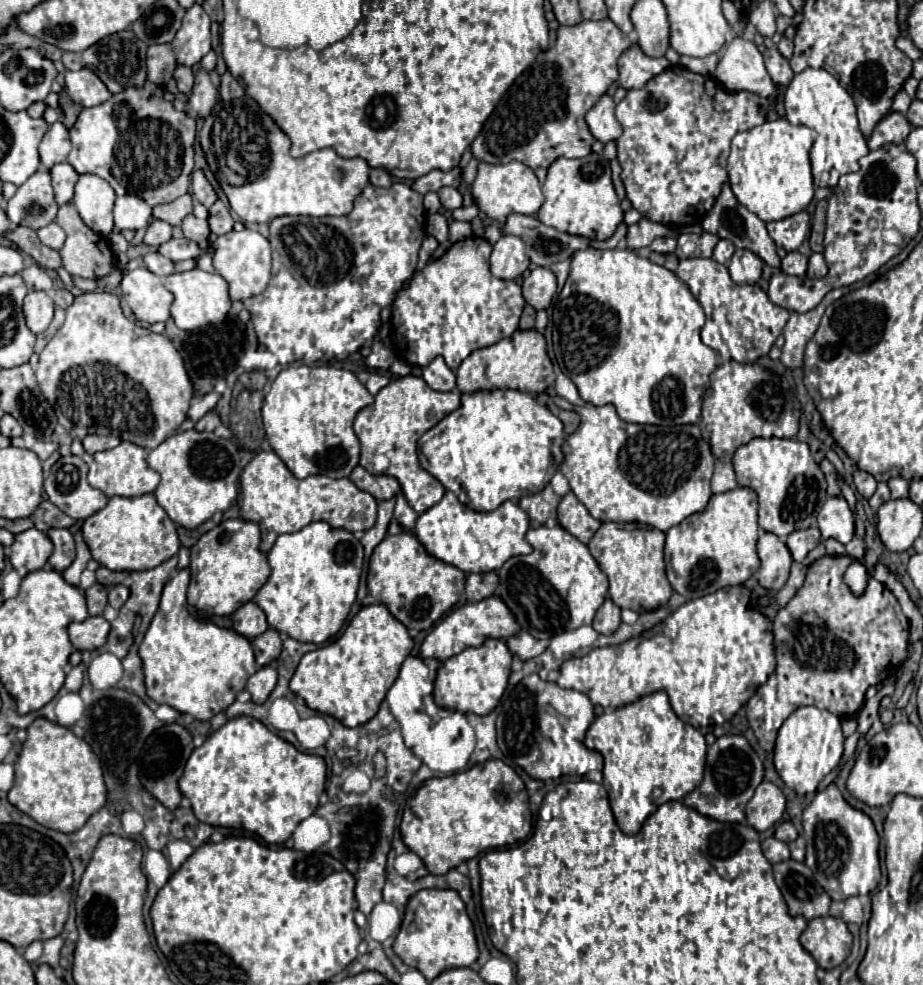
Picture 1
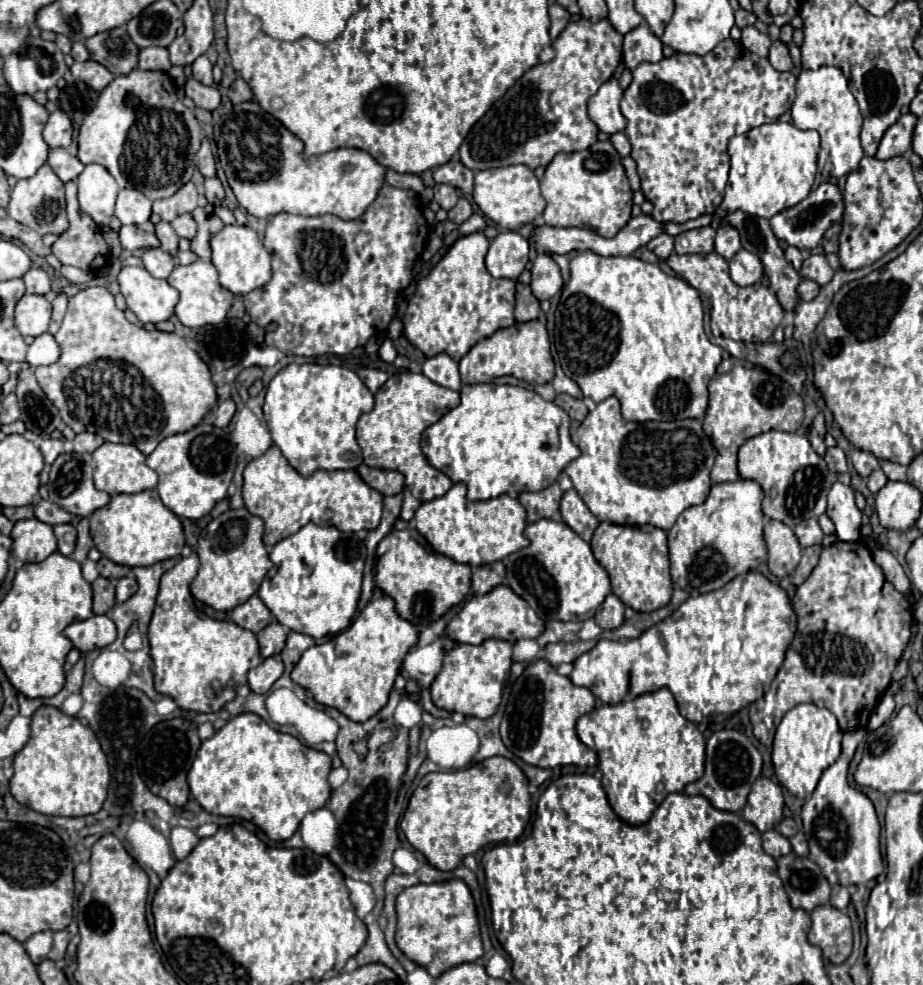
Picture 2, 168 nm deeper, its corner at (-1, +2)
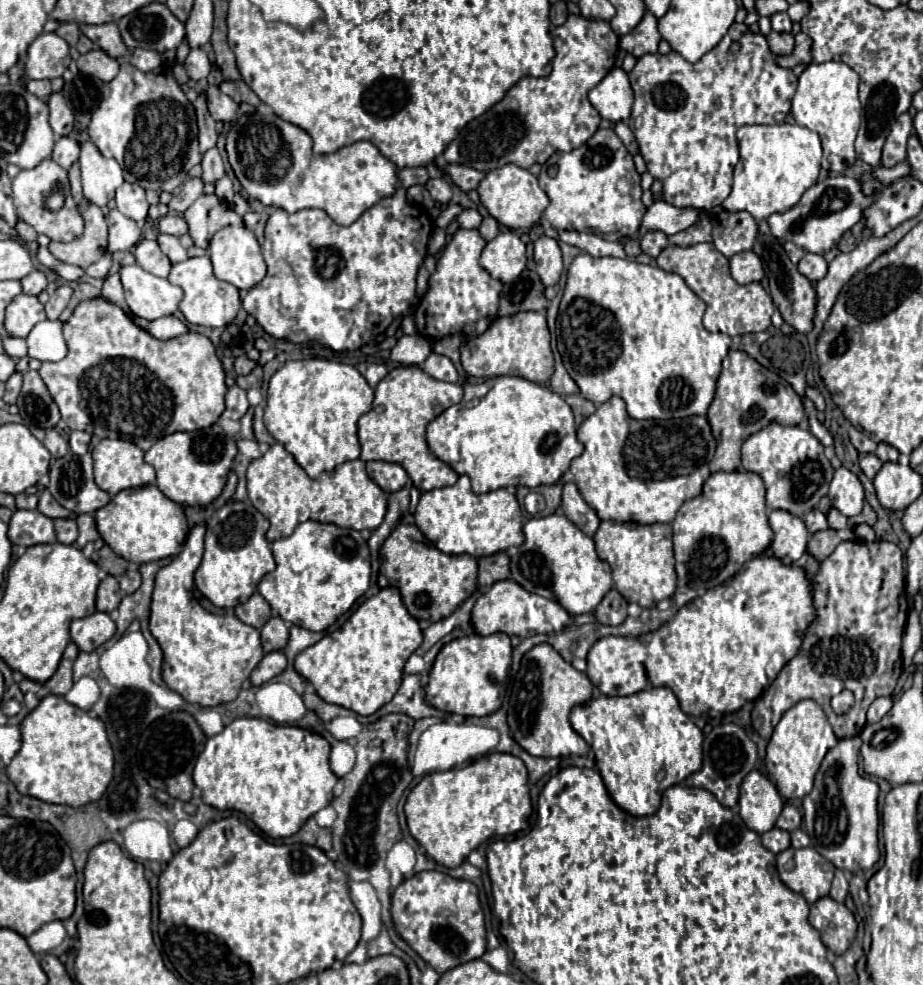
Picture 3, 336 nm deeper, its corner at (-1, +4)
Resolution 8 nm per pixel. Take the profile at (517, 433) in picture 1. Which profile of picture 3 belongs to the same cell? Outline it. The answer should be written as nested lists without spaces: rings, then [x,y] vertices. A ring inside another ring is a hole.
[[[503,375],[503,377],[493,377],[493,379],[485,379],[483,383],[479,385],[463,385],[465,387],[465,395],[461,399],[461,403],[457,405],[451,405],[447,411],[443,411],[437,419],[433,419],[429,425],[427,425],[427,443],[431,447],[431,451],[441,459],[445,461],[451,469],[455,469],[459,475],[467,475],[473,483],[473,491],[475,493],[489,493],[489,491],[495,491],[495,489],[501,489],[501,487],[519,487],[519,485],[525,485],[525,487],[539,487],[539,485],[553,485],[561,479],[561,475],[569,469],[569,463],[579,457],[583,453],[583,443],[577,439],[575,431],[575,419],[573,419],[573,411],[571,407],[565,403],[565,399],[551,391],[549,387],[545,385],[537,385],[525,377],[511,377],[511,375]]]

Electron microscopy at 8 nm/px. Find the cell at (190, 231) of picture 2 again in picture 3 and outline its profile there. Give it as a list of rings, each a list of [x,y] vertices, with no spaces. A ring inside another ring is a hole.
[[[165,215],[159,219],[159,233],[181,237],[183,233],[187,233],[187,223],[181,215]]]

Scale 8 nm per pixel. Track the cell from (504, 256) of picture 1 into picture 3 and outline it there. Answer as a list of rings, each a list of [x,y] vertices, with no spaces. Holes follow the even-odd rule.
[[[501,233],[485,245],[479,263],[493,279],[509,283],[511,279],[517,279],[525,269],[525,243],[517,233]]]

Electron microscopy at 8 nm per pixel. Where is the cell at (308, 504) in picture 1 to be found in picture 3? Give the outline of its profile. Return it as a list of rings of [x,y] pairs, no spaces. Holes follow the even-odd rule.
[[[281,443],[271,445],[263,457],[249,465],[247,491],[253,507],[271,523],[267,531],[269,541],[289,537],[299,523],[309,519],[333,523],[337,527],[351,527],[357,531],[373,531],[383,523],[387,513],[387,493],[369,479],[365,473],[365,461],[347,461],[331,473],[323,473],[319,479],[309,479],[309,475],[295,463],[293,455]]]

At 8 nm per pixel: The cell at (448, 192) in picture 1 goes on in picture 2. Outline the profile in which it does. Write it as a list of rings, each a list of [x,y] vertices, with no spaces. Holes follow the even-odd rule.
[[[437,185],[437,187],[435,187],[435,201],[437,201],[445,211],[449,211],[449,209],[453,209],[455,203],[459,201],[459,195],[457,195],[455,187],[451,187],[451,185]]]

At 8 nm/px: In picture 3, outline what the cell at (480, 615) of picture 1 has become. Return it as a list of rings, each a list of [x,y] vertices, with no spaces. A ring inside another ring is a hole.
[[[505,579],[495,583],[485,595],[481,595],[473,607],[473,627],[479,635],[493,635],[493,633],[507,633],[509,637],[533,637],[539,633],[559,633],[561,629],[573,623],[573,615],[563,611],[559,603],[553,599],[543,599],[541,595],[529,593],[527,589],[519,587],[513,579]]]

